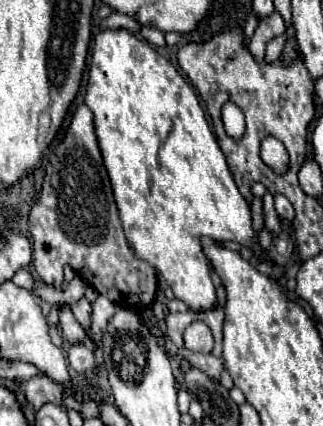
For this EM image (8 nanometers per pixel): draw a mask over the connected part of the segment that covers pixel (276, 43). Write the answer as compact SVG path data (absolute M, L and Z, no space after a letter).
M291 26L287 32L284 32L283 34L274 37L271 41L267 43L264 56L265 62L271 64L280 57L281 51L283 50L286 41L288 41L289 39L289 35L291 35L291 37L293 37L293 39L295 39L296 41L295 30L293 26Z

